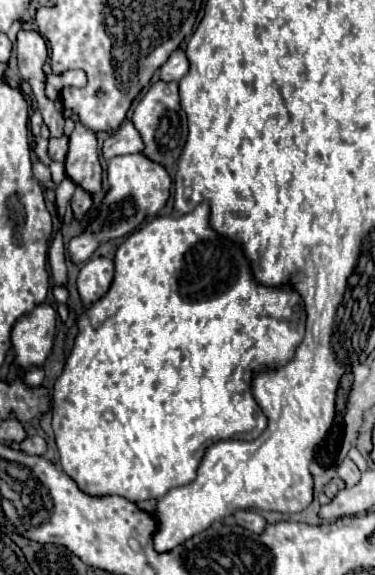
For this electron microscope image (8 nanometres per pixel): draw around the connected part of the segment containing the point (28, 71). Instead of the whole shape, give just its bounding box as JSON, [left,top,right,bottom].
[17,31,47,93]

